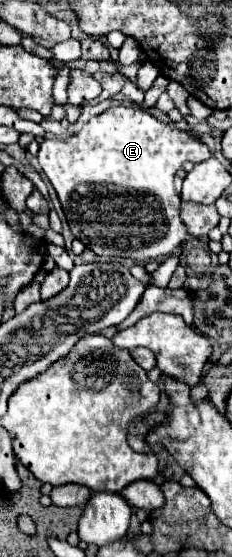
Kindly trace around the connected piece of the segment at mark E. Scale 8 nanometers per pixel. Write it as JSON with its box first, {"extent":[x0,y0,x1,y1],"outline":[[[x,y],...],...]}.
{"extent":[37,104,211,262],"outline":[[[127,104],[111,106],[103,114],[91,118],[81,128],[81,132],[73,134],[67,140],[45,138],[37,154],[45,176],[49,178],[61,200],[73,236],[79,238],[97,256],[121,256],[139,262],[169,256],[175,248],[181,246],[181,242],[185,242],[187,232],[179,218],[181,198],[175,194],[173,178],[185,160],[199,164],[209,156],[211,152],[201,138],[189,134],[187,130],[169,126],[149,112]]]}

